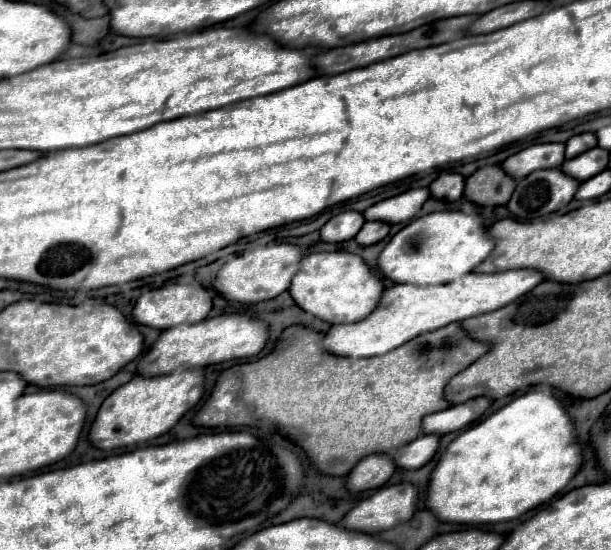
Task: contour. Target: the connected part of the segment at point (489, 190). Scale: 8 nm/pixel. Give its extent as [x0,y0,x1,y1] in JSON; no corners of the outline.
[465,164,515,206]

